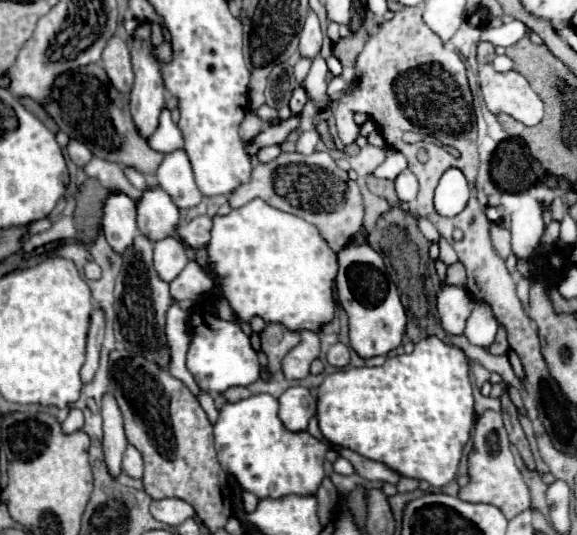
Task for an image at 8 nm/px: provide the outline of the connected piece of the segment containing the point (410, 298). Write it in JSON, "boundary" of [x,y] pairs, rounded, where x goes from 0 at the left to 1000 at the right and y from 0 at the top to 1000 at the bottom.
{"boundary":[[[638,327],[634,331],[634,346],[645,361],[652,361],[655,368],[666,368],[676,383],[676,394],[666,398],[655,417],[648,421],[648,428],[641,432],[638,439],[638,454],[641,462],[652,469],[652,473],[669,473],[683,510],[686,510],[686,529],[690,529],[690,540],[693,540],[693,555],[697,555],[697,566],[707,581],[707,607],[704,607],[704,626],[721,641],[742,626],[756,626],[769,637],[776,637],[773,630],[773,619],[766,615],[766,607],[759,604],[759,585],[756,585],[756,563],[752,563],[752,536],[745,529],[745,518],[742,518],[742,450],[735,447],[735,439],[728,436],[724,428],[724,417],[718,409],[718,402],[704,398],[697,387],[693,387],[693,372],[683,357],[683,338],[672,338],[672,335],[655,335],[648,327]]]}

